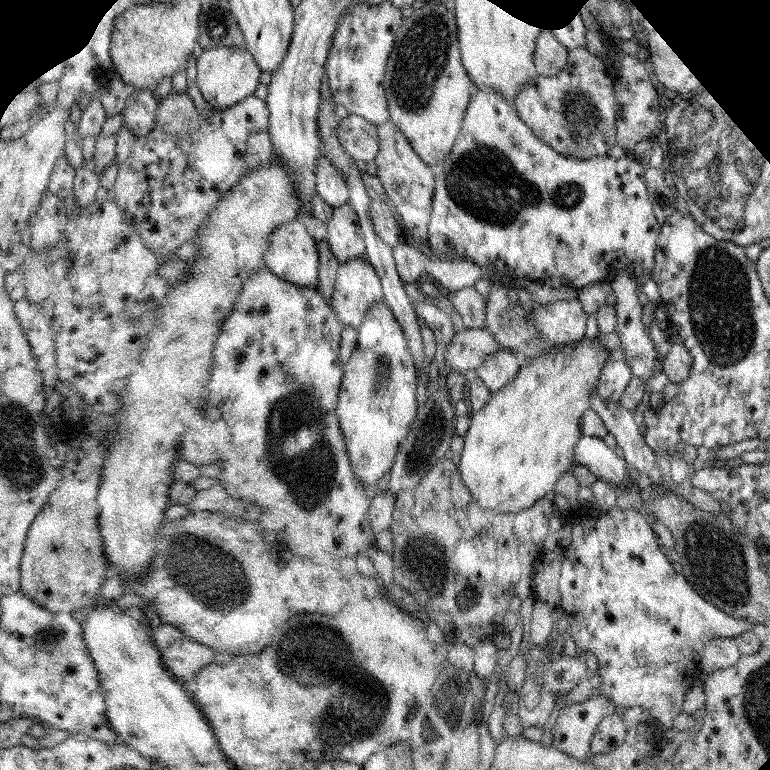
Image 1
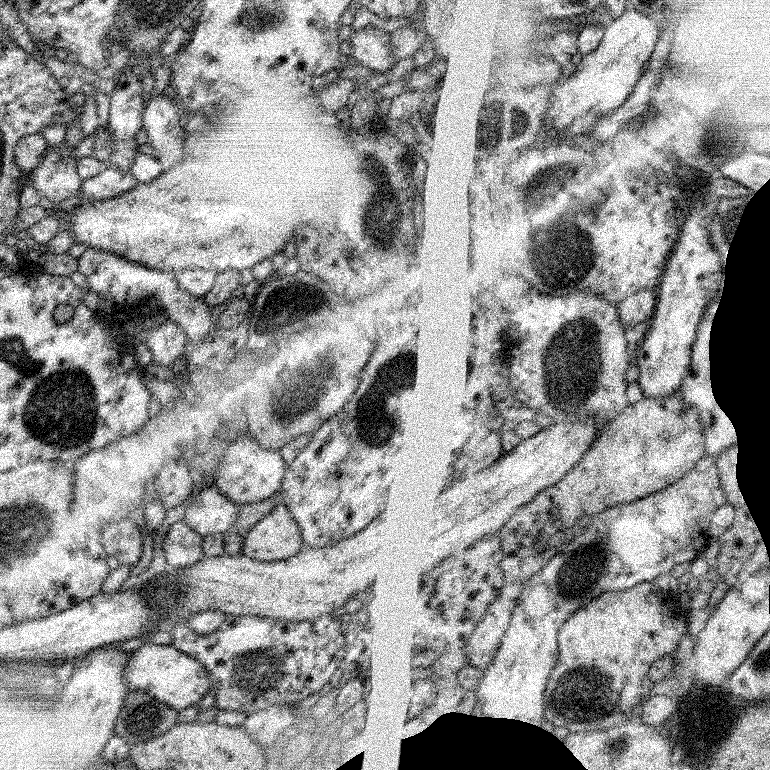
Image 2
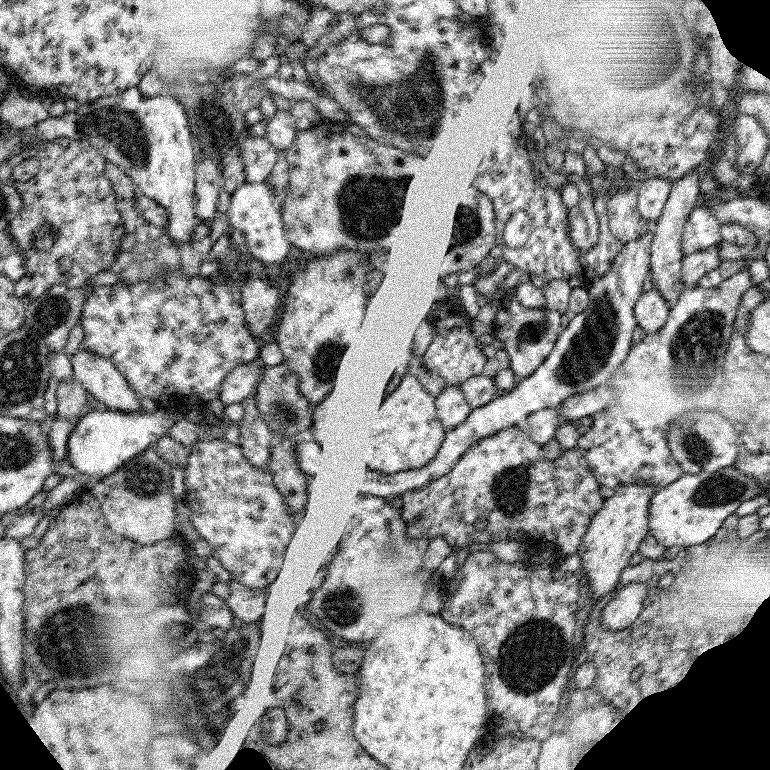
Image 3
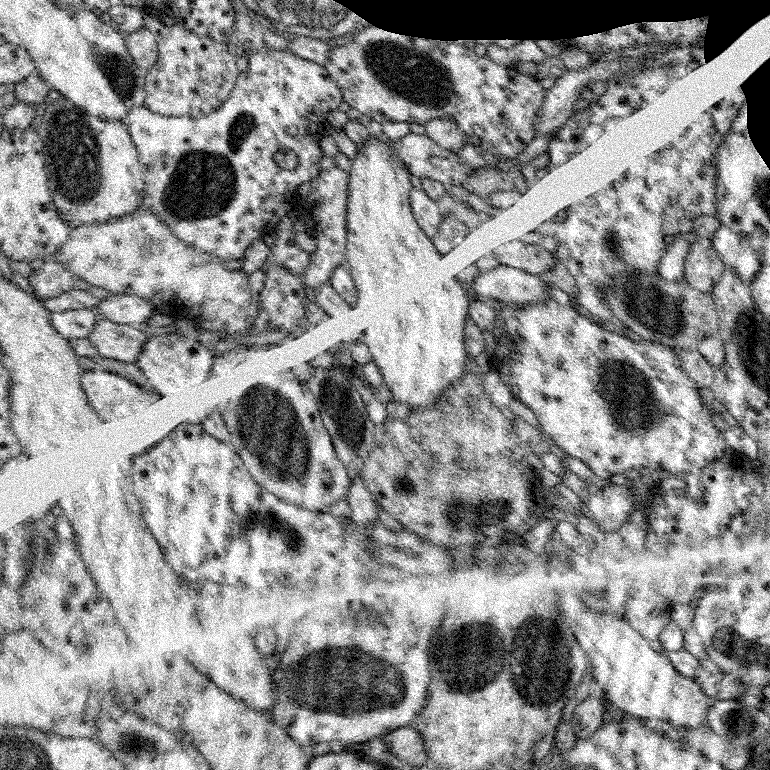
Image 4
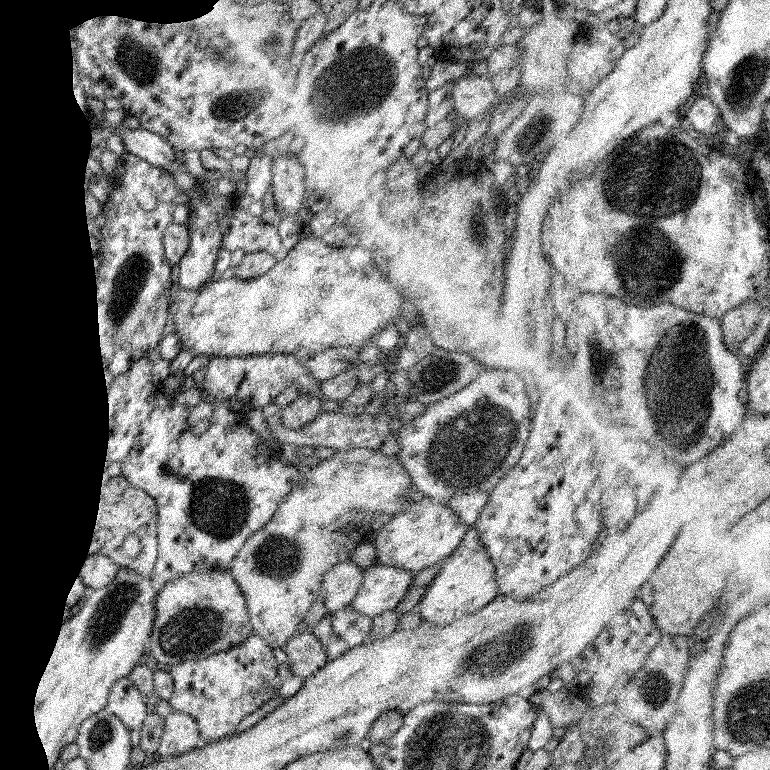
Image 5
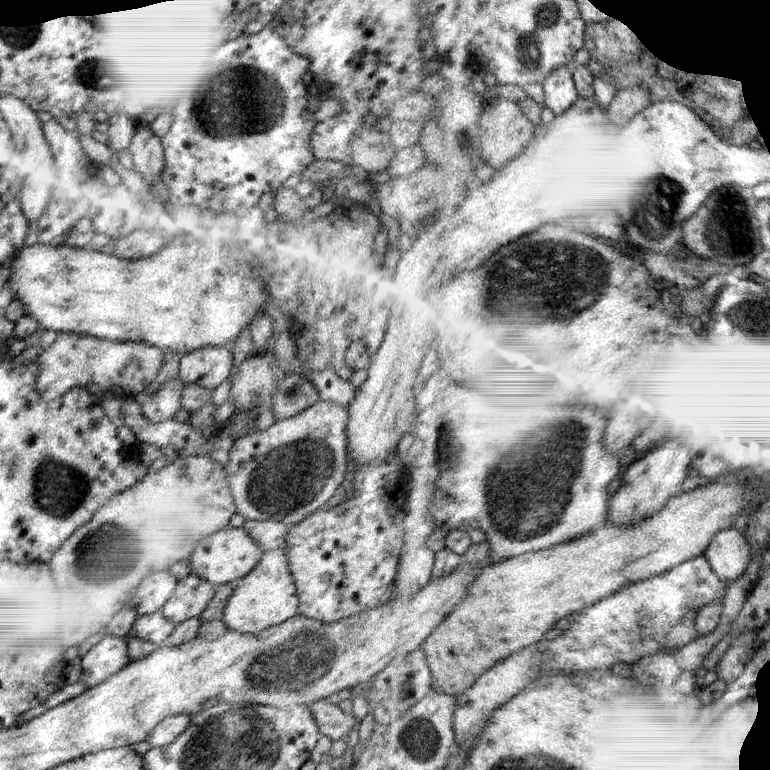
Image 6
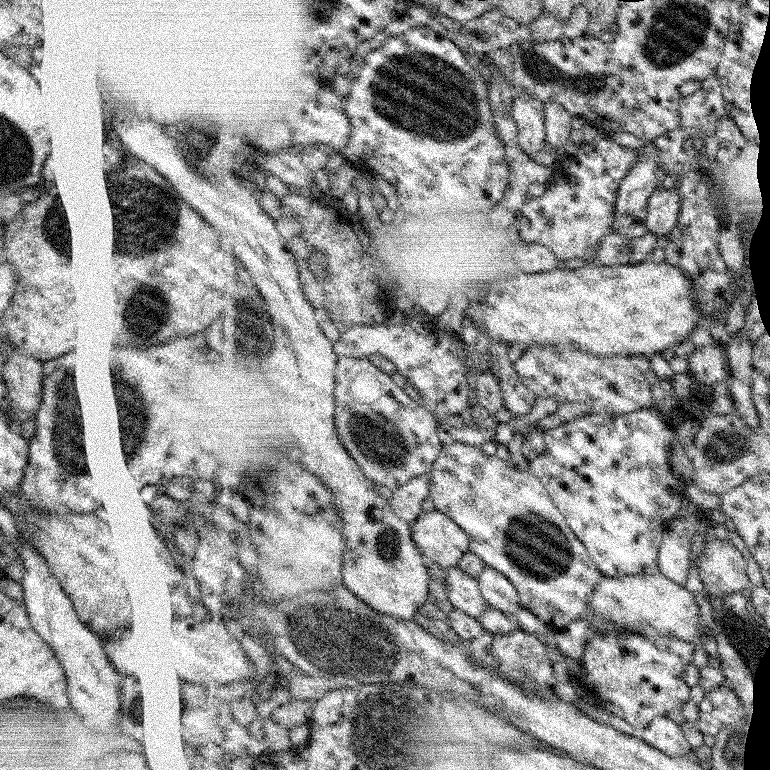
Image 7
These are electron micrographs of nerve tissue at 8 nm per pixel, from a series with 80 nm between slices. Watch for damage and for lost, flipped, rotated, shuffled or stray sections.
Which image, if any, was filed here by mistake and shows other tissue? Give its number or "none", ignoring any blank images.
3

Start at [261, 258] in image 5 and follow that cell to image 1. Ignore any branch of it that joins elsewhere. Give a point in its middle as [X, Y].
[615, 376]

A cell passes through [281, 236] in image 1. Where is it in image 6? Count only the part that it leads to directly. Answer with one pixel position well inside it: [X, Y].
[267, 599]

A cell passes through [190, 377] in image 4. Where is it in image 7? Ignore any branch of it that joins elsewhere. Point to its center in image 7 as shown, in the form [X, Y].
[437, 538]

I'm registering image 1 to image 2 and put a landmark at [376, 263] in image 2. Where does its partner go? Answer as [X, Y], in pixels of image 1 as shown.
[409, 534]

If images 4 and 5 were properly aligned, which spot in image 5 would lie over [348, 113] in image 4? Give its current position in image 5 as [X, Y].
[160, 354]

